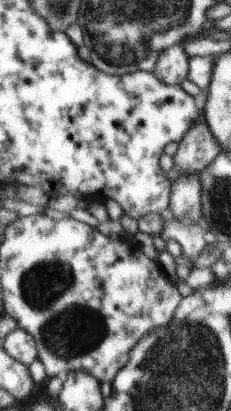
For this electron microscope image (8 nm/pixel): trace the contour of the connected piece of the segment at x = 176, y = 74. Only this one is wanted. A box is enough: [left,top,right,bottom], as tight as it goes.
[152,43,190,85]

